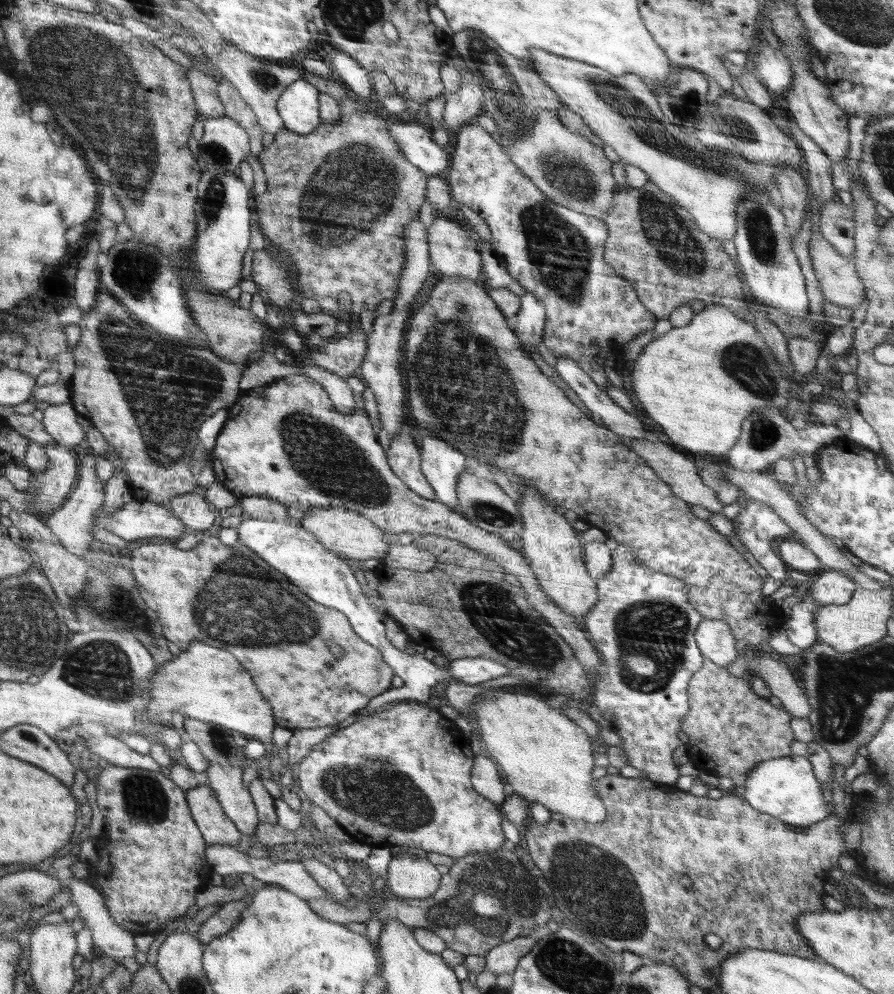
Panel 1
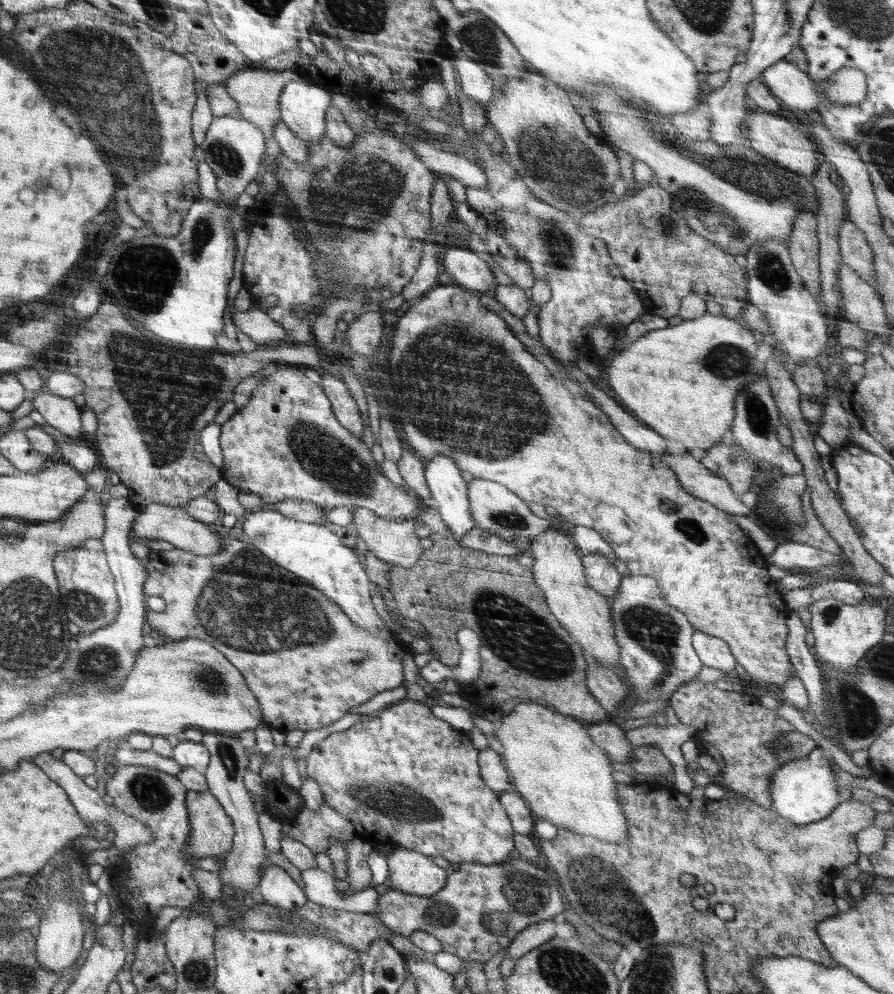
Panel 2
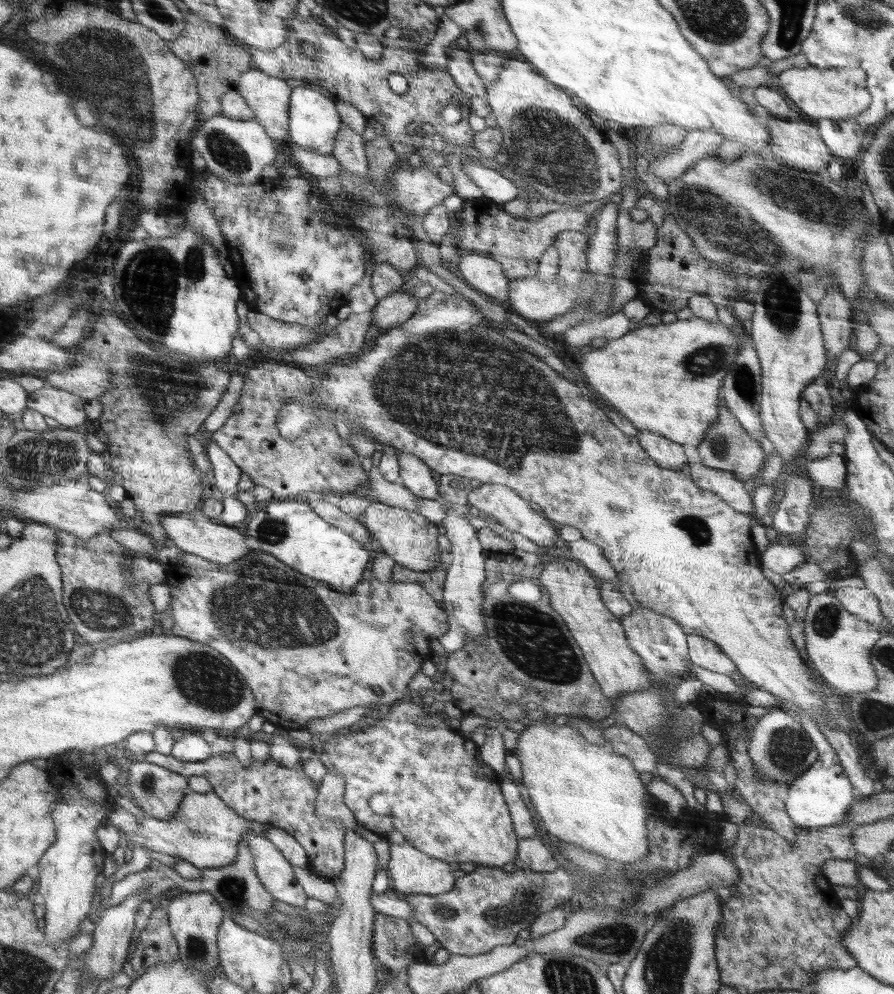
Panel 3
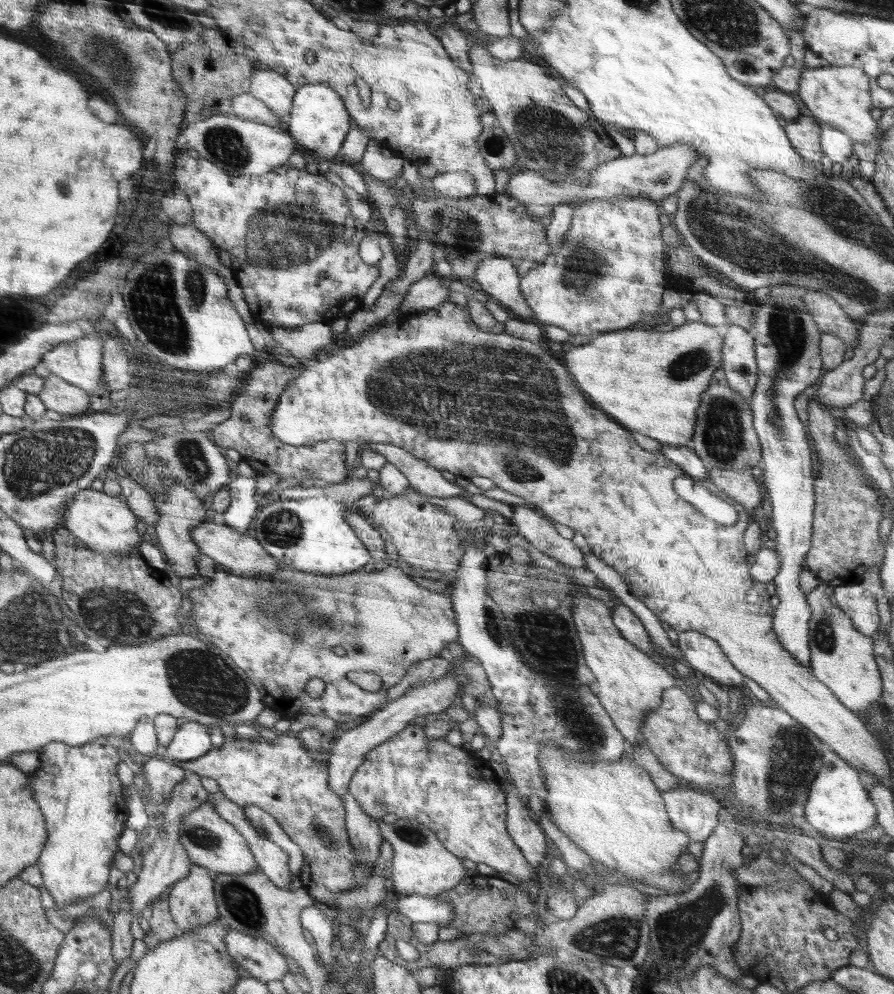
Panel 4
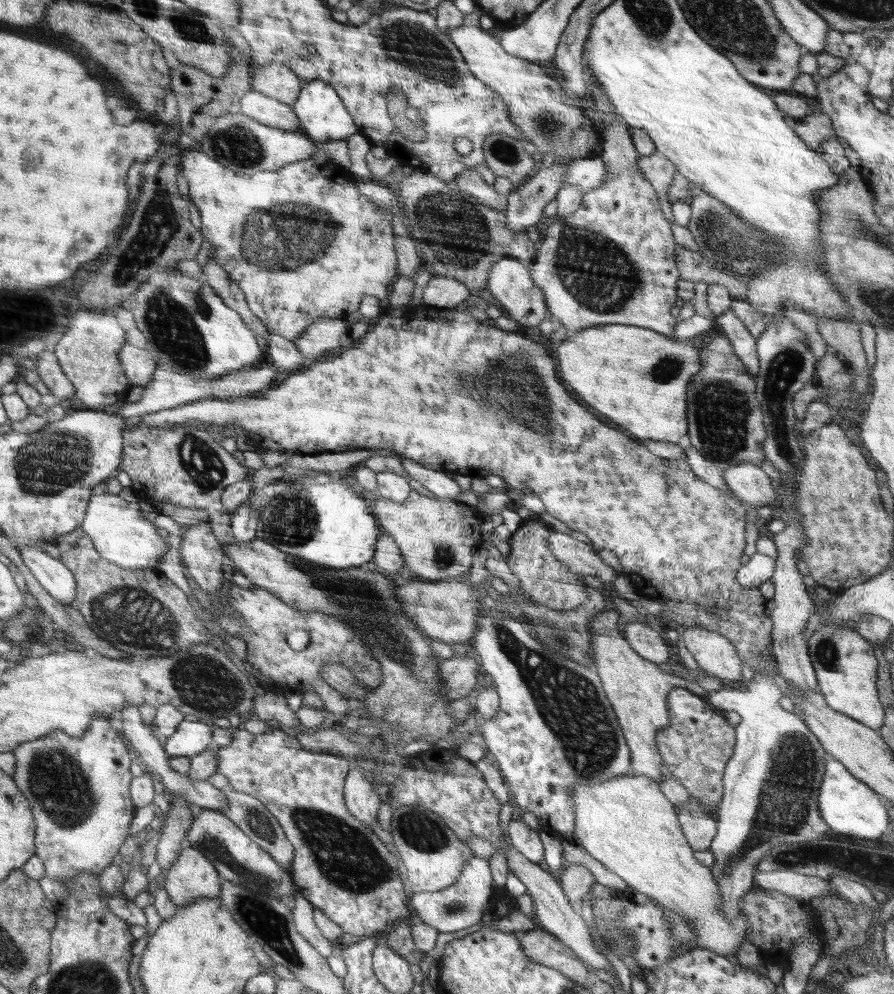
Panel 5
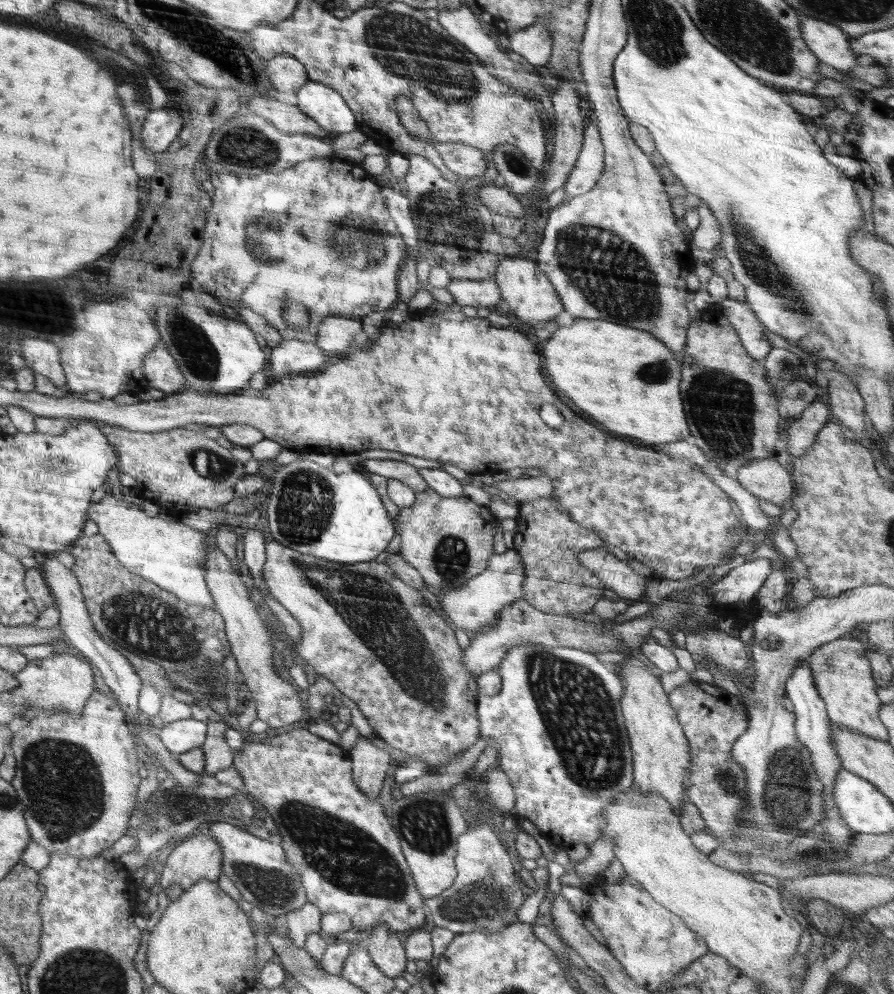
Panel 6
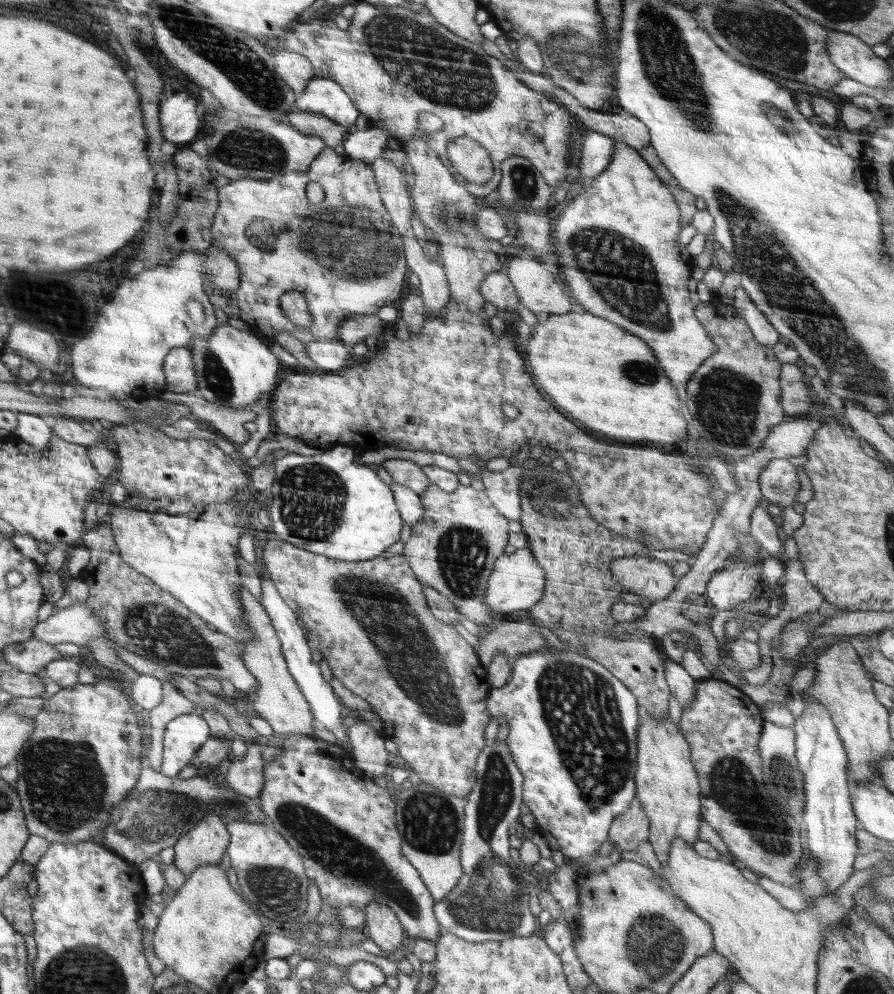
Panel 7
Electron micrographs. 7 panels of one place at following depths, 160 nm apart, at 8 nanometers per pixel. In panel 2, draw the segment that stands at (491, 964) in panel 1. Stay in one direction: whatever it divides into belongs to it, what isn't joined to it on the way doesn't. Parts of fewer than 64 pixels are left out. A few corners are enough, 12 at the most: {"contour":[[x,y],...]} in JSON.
{"contour":[[553,919],[532,924],[505,948],[517,961],[529,950],[556,936]]}

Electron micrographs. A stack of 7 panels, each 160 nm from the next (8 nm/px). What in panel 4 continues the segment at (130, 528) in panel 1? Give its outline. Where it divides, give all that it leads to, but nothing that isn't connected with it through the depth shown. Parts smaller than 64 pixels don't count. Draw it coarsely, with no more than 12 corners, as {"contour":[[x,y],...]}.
{"contour":[[204,520],[191,530],[202,554],[230,573],[272,580],[278,561],[256,540]]}

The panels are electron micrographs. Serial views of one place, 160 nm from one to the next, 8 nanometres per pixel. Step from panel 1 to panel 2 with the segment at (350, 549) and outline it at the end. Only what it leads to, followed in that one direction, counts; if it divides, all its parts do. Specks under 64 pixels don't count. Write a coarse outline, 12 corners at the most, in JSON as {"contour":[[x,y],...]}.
{"contour":[[362,507],[351,523],[360,546],[410,568],[425,551],[414,516],[386,520]]}

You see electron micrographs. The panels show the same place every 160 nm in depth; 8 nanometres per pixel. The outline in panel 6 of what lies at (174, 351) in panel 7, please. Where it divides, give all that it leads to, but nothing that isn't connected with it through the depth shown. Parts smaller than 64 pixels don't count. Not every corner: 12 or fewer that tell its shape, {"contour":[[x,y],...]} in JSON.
{"contour":[[162,346],[144,355],[143,378],[169,395],[183,388],[178,363]]}

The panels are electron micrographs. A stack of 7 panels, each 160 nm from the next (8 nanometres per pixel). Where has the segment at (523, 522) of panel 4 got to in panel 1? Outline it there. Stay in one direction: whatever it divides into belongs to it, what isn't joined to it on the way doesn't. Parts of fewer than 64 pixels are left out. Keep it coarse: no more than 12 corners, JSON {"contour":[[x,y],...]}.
{"contour":[[464,470],[458,511],[507,542],[521,534],[517,503]]}

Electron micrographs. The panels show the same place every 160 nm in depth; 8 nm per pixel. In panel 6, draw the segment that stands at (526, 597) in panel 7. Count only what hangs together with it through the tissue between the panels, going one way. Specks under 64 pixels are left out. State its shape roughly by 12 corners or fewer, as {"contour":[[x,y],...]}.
{"contour":[[513,548],[482,574],[436,593],[456,632],[470,635],[524,600],[524,563]]}

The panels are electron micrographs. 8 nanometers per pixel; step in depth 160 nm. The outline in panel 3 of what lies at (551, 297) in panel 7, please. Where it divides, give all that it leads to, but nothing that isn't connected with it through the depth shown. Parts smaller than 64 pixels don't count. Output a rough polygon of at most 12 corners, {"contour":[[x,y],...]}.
{"contour":[[478,253],[459,258],[461,278],[500,301],[510,280],[496,259]]}

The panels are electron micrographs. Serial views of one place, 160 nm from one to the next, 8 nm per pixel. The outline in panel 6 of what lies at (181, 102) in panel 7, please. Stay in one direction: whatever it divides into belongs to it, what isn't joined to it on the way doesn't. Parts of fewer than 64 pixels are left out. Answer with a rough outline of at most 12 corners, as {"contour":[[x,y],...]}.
{"contour":[[176,104],[150,109],[140,142],[165,153],[182,130]]}

